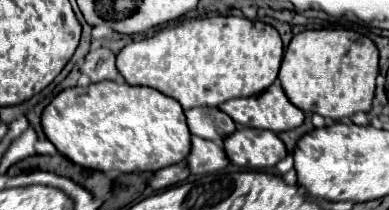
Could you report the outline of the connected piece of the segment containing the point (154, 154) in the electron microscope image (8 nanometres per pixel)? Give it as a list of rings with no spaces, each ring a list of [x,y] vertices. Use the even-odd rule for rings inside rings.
[[[100,81],[58,93],[42,111],[46,139],[74,165],[94,171],[158,171],[186,159],[190,131],[184,109],[150,87]]]

